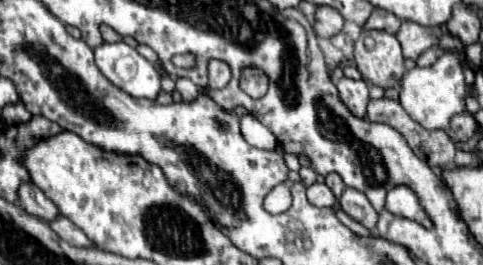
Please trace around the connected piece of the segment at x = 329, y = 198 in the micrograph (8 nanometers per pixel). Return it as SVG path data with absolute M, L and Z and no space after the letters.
M312 184L308 188L308 200L314 204L314 206L334 206L336 204L336 196L334 192L326 186L326 184Z

